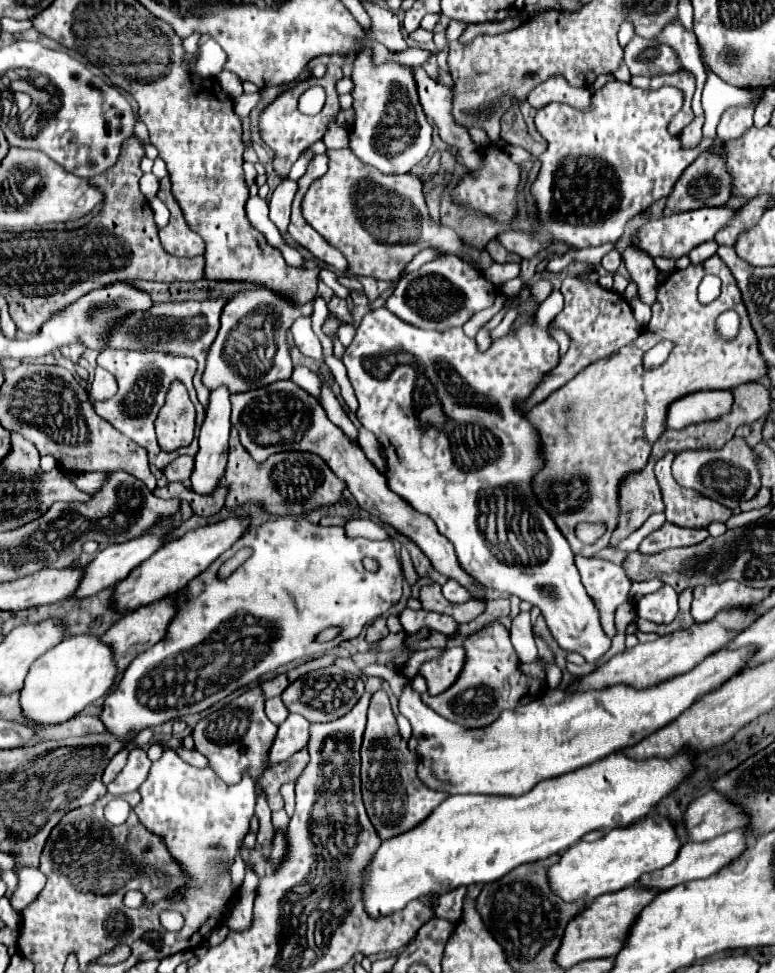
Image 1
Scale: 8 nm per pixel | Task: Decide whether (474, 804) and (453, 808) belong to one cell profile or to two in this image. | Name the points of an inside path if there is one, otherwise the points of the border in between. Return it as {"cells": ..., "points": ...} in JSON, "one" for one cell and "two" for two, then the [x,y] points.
{"cells":"one","points":[[463,803]]}

